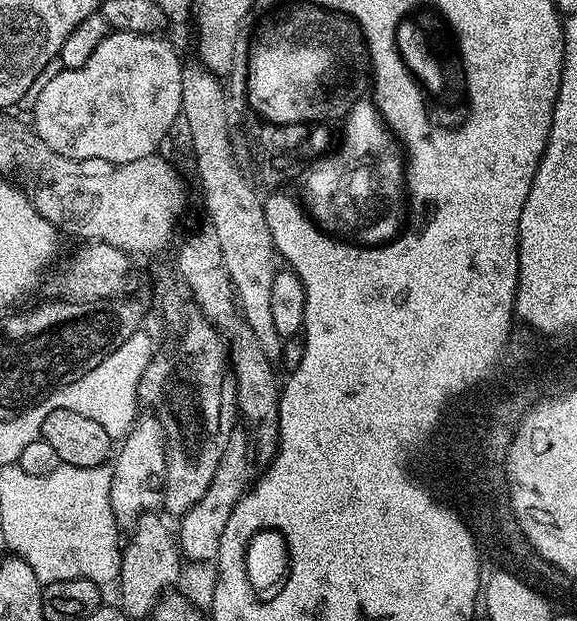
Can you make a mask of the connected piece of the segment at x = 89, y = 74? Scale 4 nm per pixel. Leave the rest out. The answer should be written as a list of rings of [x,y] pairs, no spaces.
[[[114,30],[108,34],[106,39],[105,36],[98,38],[97,46],[86,54],[89,55],[86,59],[84,56],[80,65],[61,69],[58,75],[50,74],[36,92],[31,126],[37,136],[64,159],[102,159],[116,165],[151,157],[162,150],[161,142],[168,137],[173,122],[178,121],[182,114],[183,61],[177,56],[176,49],[167,40],[161,39],[160,34],[140,35]]]

